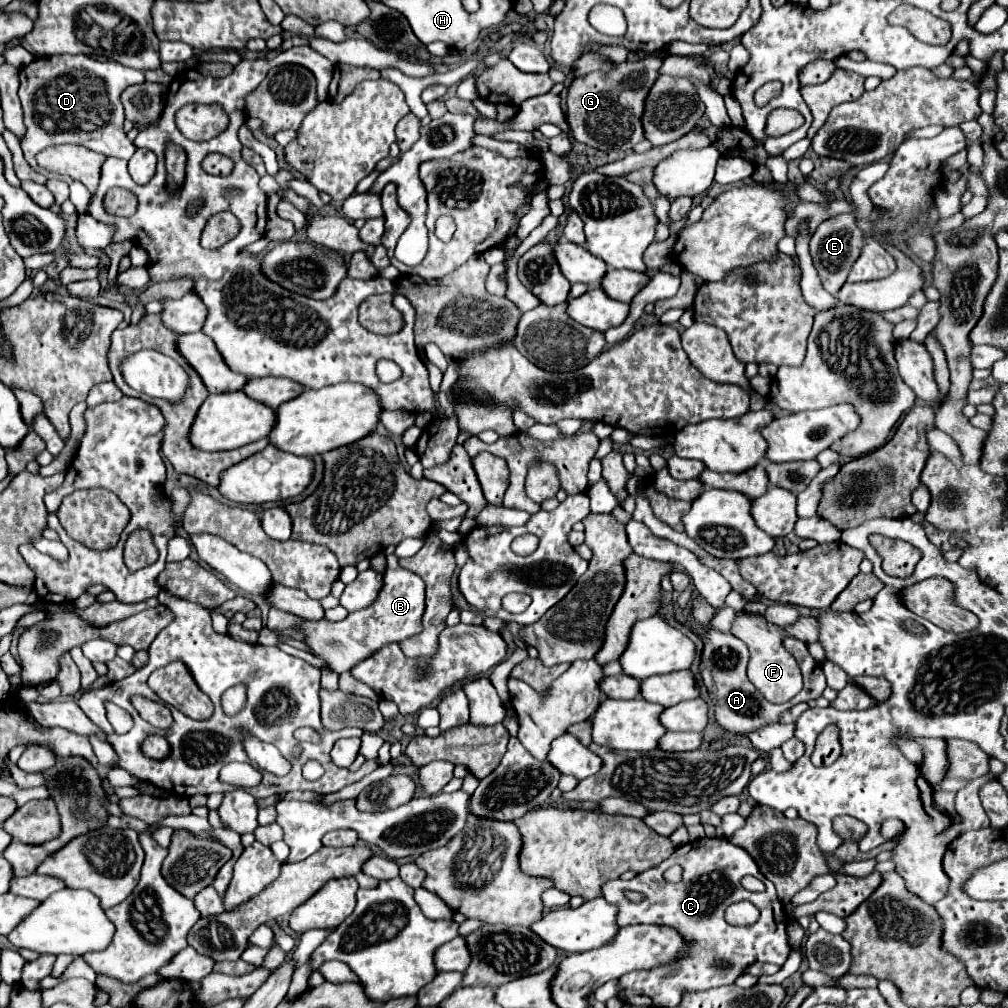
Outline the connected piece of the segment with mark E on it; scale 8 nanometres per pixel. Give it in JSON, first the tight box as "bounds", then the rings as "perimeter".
{"bounds":[811,213,863,295],"perimeter":[[[847,213],[847,215],[837,215],[833,219],[827,219],[823,221],[813,237],[811,237],[811,257],[813,257],[813,263],[819,271],[819,277],[823,281],[823,287],[835,295],[841,285],[845,285],[847,281],[847,275],[853,267],[853,263],[857,261],[859,253],[861,253],[861,247],[863,247],[863,233],[861,229],[855,225],[855,219],[853,219],[853,213]]]}

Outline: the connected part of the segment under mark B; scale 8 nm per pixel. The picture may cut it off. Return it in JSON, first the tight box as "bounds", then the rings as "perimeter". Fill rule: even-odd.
{"bounds":[267,555,425,673],"perimeter":[[[387,555],[385,585],[383,585],[377,601],[371,607],[349,613],[347,619],[341,623],[329,623],[327,619],[303,621],[299,617],[293,617],[285,611],[271,607],[271,611],[267,615],[267,627],[269,629],[287,629],[287,627],[293,627],[295,623],[301,625],[301,631],[305,633],[305,643],[315,651],[315,655],[325,659],[333,671],[343,673],[343,671],[349,671],[355,663],[373,655],[383,645],[401,643],[403,639],[419,633],[423,611],[425,611],[425,583],[423,583],[423,579],[419,575],[403,569],[399,565],[397,555]]]}

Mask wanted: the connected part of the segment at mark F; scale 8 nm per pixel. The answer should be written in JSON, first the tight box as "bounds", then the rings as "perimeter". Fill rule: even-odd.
{"bounds":[733,613,817,703],"perimeter":[[[743,613],[735,619],[733,623],[733,635],[737,635],[741,641],[747,643],[749,651],[751,651],[751,661],[749,661],[749,669],[747,669],[747,675],[749,675],[749,681],[759,689],[759,693],[763,697],[767,697],[771,703],[783,703],[783,701],[789,701],[791,697],[795,697],[801,687],[803,687],[803,681],[801,681],[801,671],[799,671],[799,665],[797,661],[783,649],[783,639],[785,635],[791,635],[791,637],[799,637],[801,641],[805,643],[811,643],[811,641],[817,641],[817,617],[799,617],[795,625],[789,625],[789,627],[779,627],[779,625],[773,625],[769,623],[765,617],[761,615],[751,615],[751,613]]]}

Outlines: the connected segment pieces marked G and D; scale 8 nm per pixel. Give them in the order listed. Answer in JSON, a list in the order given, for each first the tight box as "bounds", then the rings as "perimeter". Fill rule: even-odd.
[{"bounds":[567,57,663,151],"perimeter":[[[645,57],[637,63],[619,63],[619,69],[611,69],[611,73],[587,73],[583,77],[577,77],[577,81],[573,81],[567,91],[567,123],[573,131],[575,141],[601,151],[633,151],[633,147],[645,139],[641,113],[645,111],[645,97],[649,95],[653,81],[657,81],[661,65],[663,61],[659,57]]]},{"bounds":[19,55,145,215],"perimeter":[[[51,55],[51,57],[39,57],[33,63],[29,63],[25,69],[21,69],[21,87],[19,97],[25,111],[25,125],[27,135],[21,141],[21,149],[25,153],[27,163],[39,171],[41,175],[49,179],[61,179],[71,187],[71,203],[77,207],[79,215],[89,213],[89,203],[93,199],[93,193],[85,189],[79,181],[49,173],[41,169],[35,161],[35,155],[51,145],[63,145],[73,143],[87,147],[91,151],[103,153],[107,157],[121,157],[131,159],[135,153],[135,145],[125,137],[123,131],[123,105],[121,105],[121,93],[135,83],[145,83],[145,73],[123,67],[119,63],[111,61],[97,61],[87,55]]]}]

